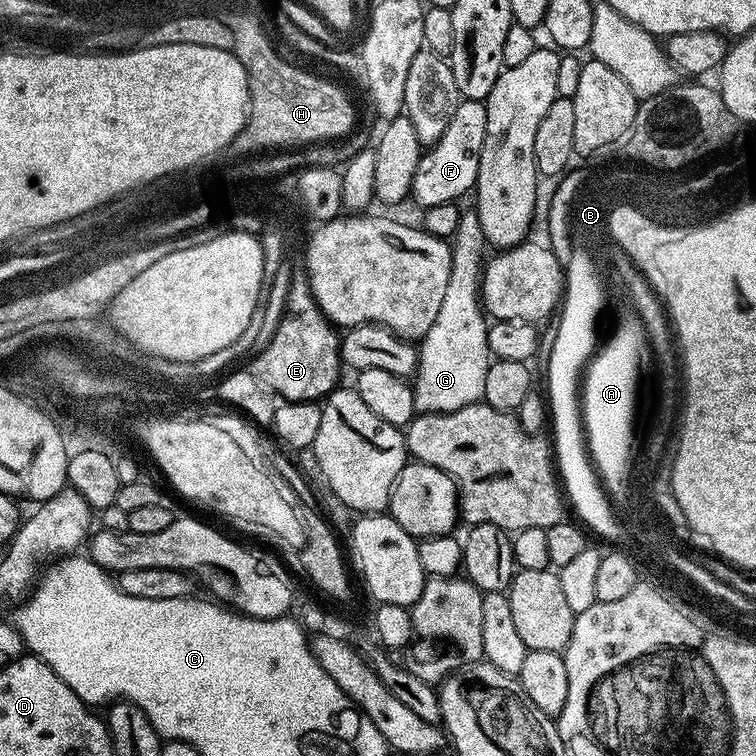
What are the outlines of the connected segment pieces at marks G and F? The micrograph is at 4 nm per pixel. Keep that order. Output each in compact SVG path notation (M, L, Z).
M474 210L461 211L458 230L450 237L452 261L450 282L442 297L442 310L434 318L434 326L418 344L418 359L412 393L417 413L457 412L471 404L483 401L486 390L486 370L492 365L493 355L488 351L489 321L482 311L480 282L485 263L486 241L482 222Z
M461 99L458 110L454 110L454 118L450 118L450 126L446 126L446 134L442 134L442 138L438 138L438 142L421 155L418 170L414 170L411 199L416 199L419 207L425 209L459 201L459 196L467 192L469 195L476 186L478 162L485 138L485 101Z

